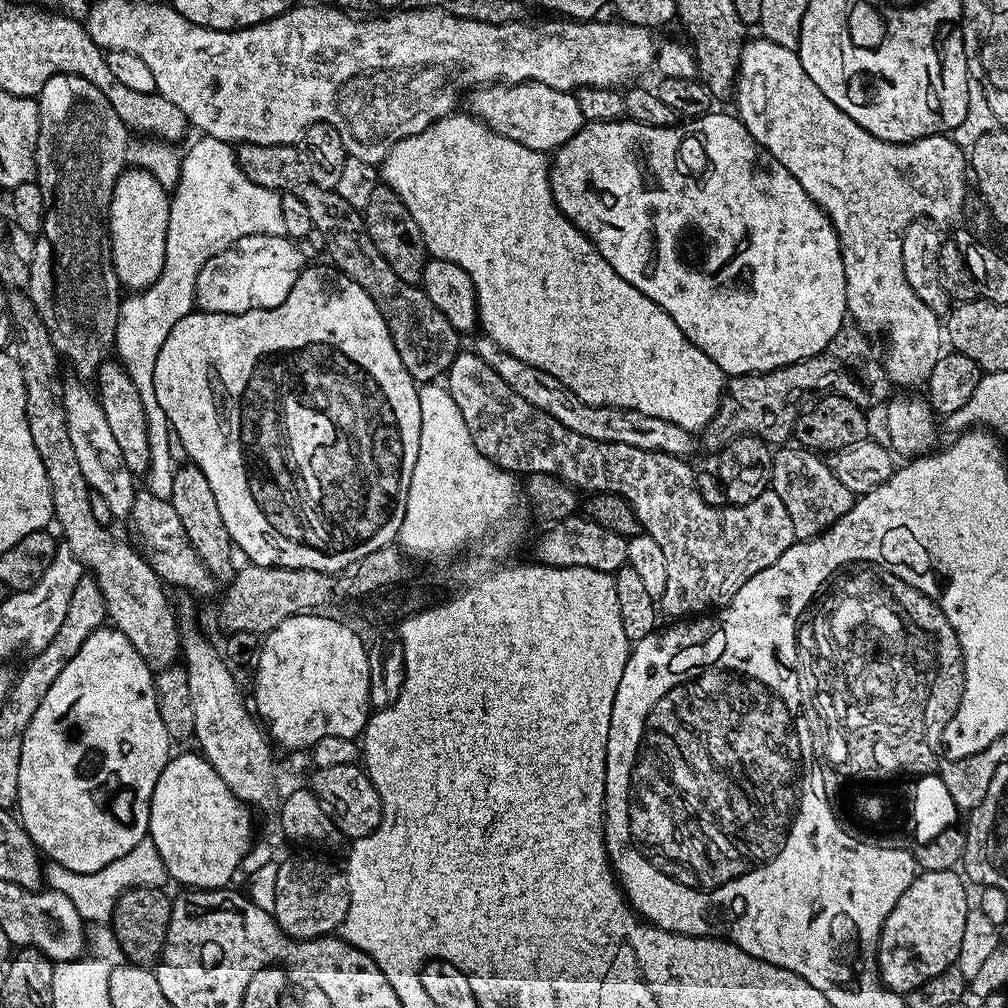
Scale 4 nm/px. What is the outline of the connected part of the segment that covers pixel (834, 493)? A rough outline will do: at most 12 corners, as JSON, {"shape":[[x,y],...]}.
{"shape":[[799,446],[772,457],[770,488],[796,540],[821,536],[854,494]]}

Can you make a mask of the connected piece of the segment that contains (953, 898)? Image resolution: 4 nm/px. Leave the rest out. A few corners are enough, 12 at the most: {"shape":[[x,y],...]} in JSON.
{"shape":[[921,871],[880,927],[876,967],[907,994],[955,965],[959,871]]}

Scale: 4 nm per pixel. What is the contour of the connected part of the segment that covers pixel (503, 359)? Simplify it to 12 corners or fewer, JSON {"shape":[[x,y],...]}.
{"shape":[[474,345],[516,394],[579,436],[680,459],[684,427],[629,408],[583,403],[548,371]]}

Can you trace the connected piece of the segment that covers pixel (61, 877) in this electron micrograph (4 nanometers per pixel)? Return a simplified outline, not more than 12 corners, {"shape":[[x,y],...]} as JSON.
{"shape":[[150,838],[90,874],[49,863],[47,887],[92,926],[108,924],[131,888],[163,889]]}

